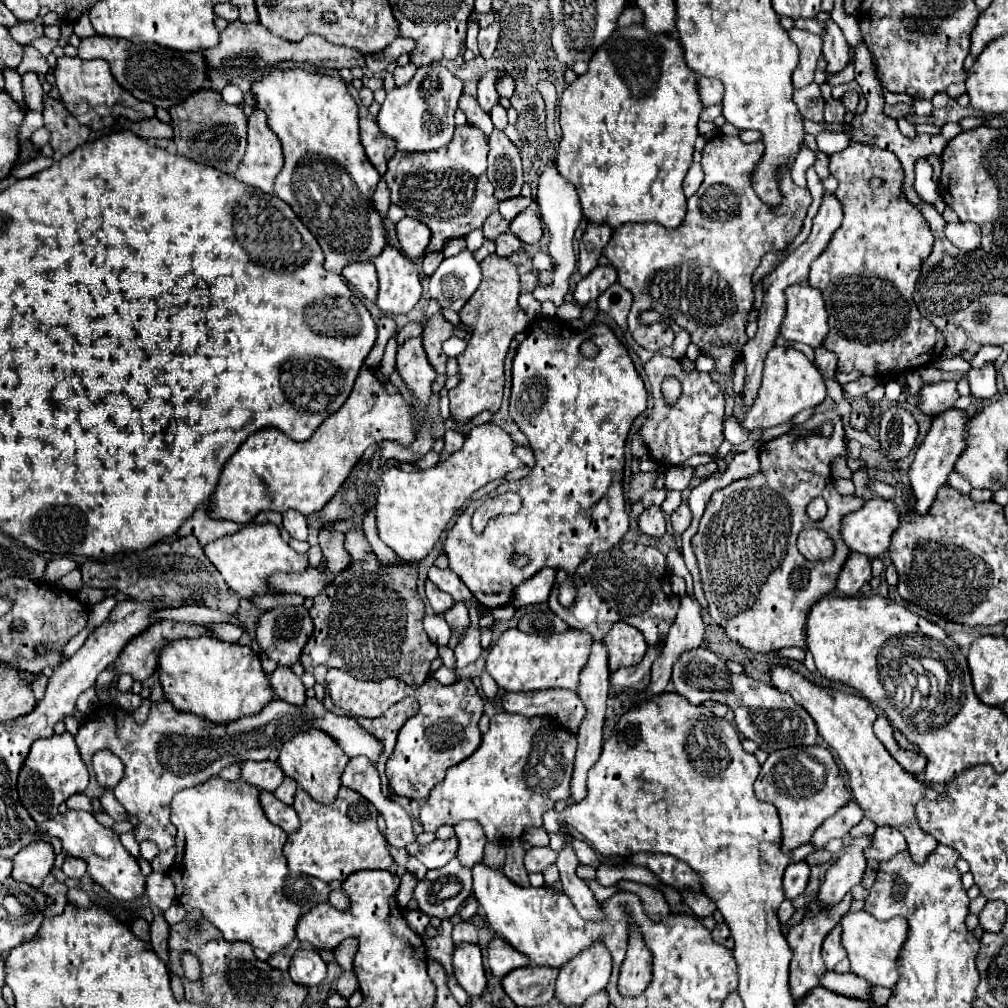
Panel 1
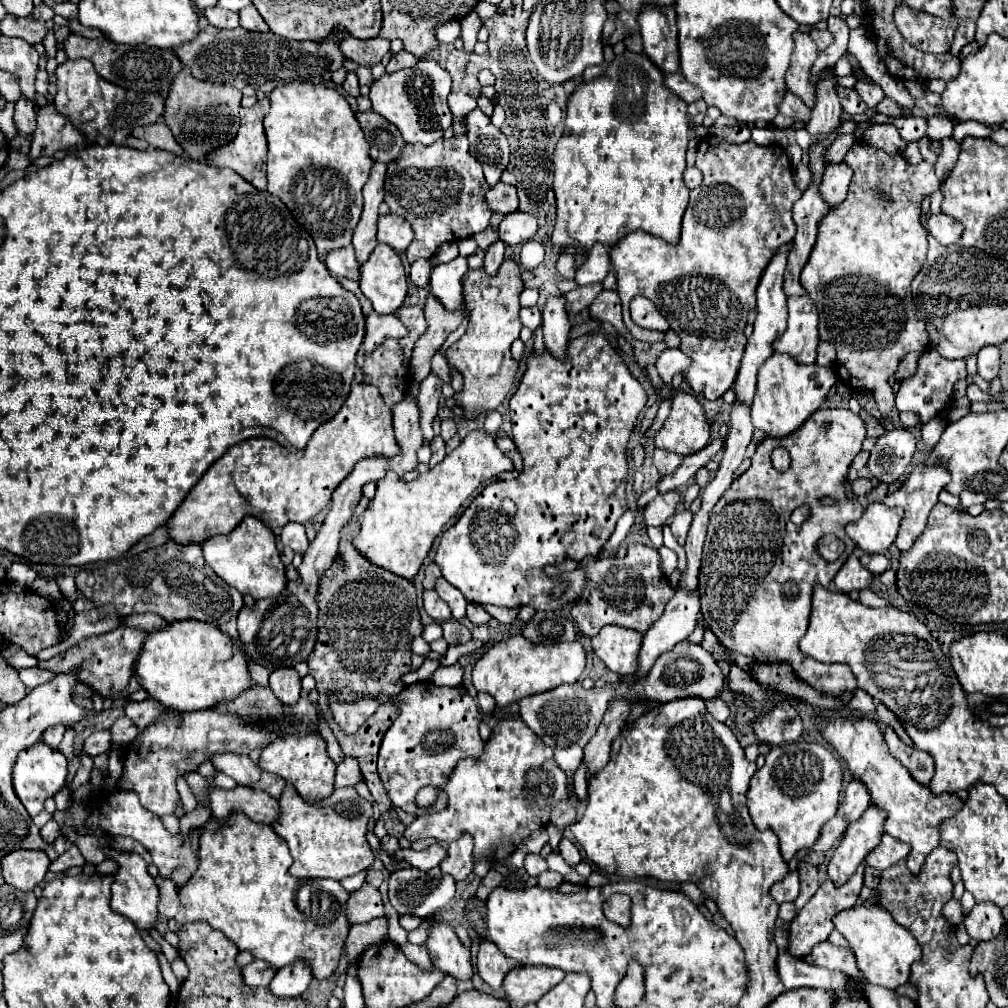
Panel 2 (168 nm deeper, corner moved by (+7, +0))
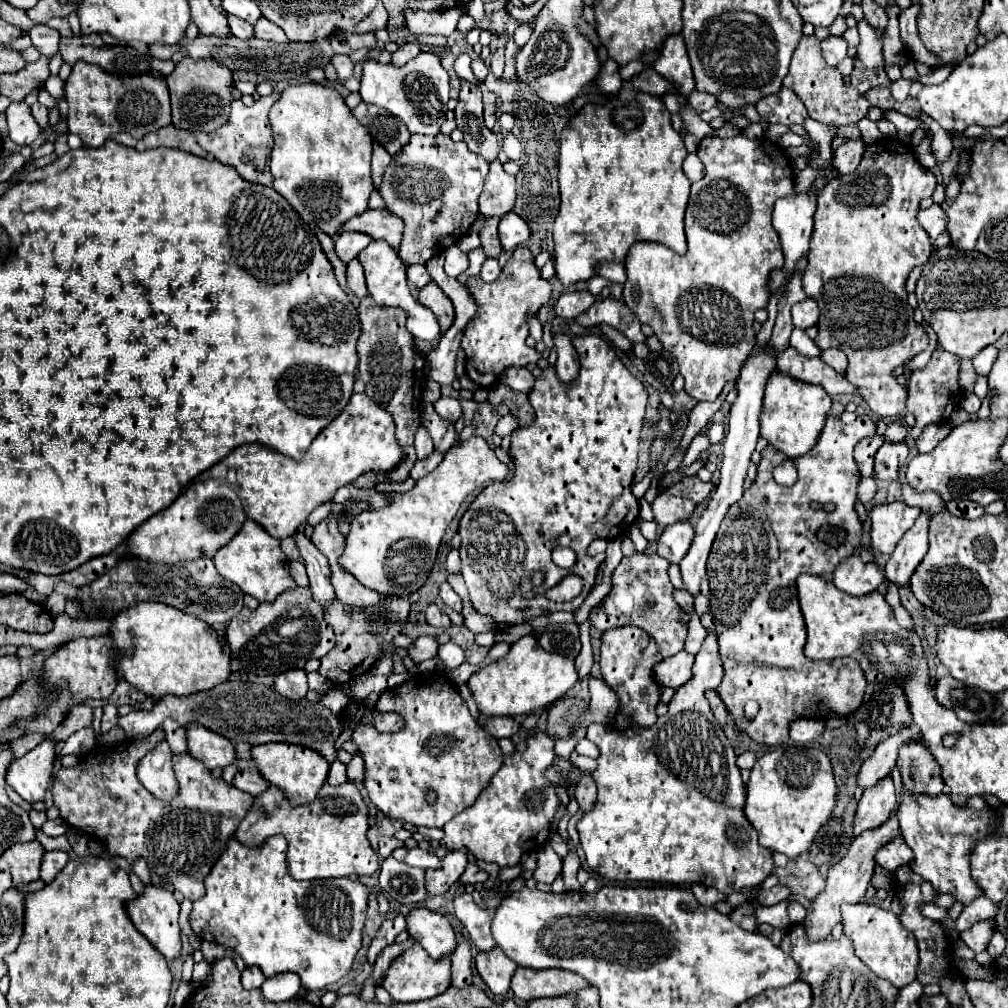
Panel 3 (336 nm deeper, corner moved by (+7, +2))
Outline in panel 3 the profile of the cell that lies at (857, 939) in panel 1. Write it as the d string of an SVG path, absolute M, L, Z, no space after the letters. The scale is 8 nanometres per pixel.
M844 904L842 906L844 934L854 942L856 956L880 978L890 980L896 988L916 980L918 968L918 944L912 932L908 932L896 914L870 904Z

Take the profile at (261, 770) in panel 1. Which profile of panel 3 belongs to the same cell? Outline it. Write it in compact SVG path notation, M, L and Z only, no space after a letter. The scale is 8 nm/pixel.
M190 722L186 726L186 738L188 738L188 754L200 760L210 770L226 768L228 764L236 762L232 742L200 724Z

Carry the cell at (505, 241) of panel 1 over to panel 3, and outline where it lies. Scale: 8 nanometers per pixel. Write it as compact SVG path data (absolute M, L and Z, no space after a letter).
M488 258L488 260L484 262L482 270L480 270L480 278L482 278L484 282L494 282L494 280L498 278L498 274L500 274L500 264L498 264L498 260Z

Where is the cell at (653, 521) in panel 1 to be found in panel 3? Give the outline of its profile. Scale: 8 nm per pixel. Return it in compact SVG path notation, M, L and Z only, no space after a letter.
M698 476L682 478L678 484L658 494L652 512L656 524L670 526L680 520L688 520L698 504L702 504L714 490L712 482L702 482Z

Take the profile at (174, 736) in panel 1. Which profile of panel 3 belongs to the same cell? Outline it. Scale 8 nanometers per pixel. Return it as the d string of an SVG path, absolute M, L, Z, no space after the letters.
M166 742L158 744L140 760L140 782L154 796L172 800L178 793L178 783L172 772L170 746Z

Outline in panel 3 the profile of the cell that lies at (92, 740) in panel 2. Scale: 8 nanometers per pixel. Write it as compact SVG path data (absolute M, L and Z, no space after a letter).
M106 704L104 706L104 716L102 716L102 732L108 732L110 728L114 728L116 722L118 722L118 706Z

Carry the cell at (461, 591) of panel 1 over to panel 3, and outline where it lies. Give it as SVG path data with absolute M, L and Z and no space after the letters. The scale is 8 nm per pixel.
M444 582L442 586L440 586L440 600L448 606L448 608L452 608L452 610L456 610L456 612L462 612L462 600L460 600L460 596L452 590L452 586L448 584L448 582Z

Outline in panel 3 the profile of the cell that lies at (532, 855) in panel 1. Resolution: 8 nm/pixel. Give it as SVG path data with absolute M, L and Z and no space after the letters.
M544 846L538 852L538 868L534 870L534 878L544 884L552 884L562 872L562 858L550 848Z

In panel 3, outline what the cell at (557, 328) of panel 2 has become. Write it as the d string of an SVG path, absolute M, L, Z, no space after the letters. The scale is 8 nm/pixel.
M556 334L554 346L556 346L556 354L558 354L558 360L554 364L556 376L560 378L560 382L570 384L576 378L576 374L580 372L578 352L574 350L574 346L566 334Z

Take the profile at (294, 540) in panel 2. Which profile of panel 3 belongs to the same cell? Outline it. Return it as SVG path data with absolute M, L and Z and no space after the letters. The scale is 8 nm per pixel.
M296 532L294 538L298 542L300 556L304 558L304 564L306 564L306 570L308 570L310 590L312 590L314 598L320 602L320 606L326 610L336 600L336 594L332 590L332 584L330 584L328 560L302 532Z

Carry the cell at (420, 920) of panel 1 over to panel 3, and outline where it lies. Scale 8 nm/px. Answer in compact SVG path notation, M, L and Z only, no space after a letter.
M398 914L398 916L392 918L392 920L386 918L386 920L382 922L382 926L380 926L376 938L372 940L370 950L368 950L368 962L370 962L370 966L374 966L380 950L384 950L388 944L392 944L394 938L396 938L402 930L406 930L406 918L404 918L404 914Z

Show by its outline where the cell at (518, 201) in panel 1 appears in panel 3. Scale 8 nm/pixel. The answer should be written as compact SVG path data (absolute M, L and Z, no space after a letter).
M500 160L490 164L490 172L484 178L484 190L480 194L478 206L484 216L498 218L514 208L514 176L510 176L502 168Z

